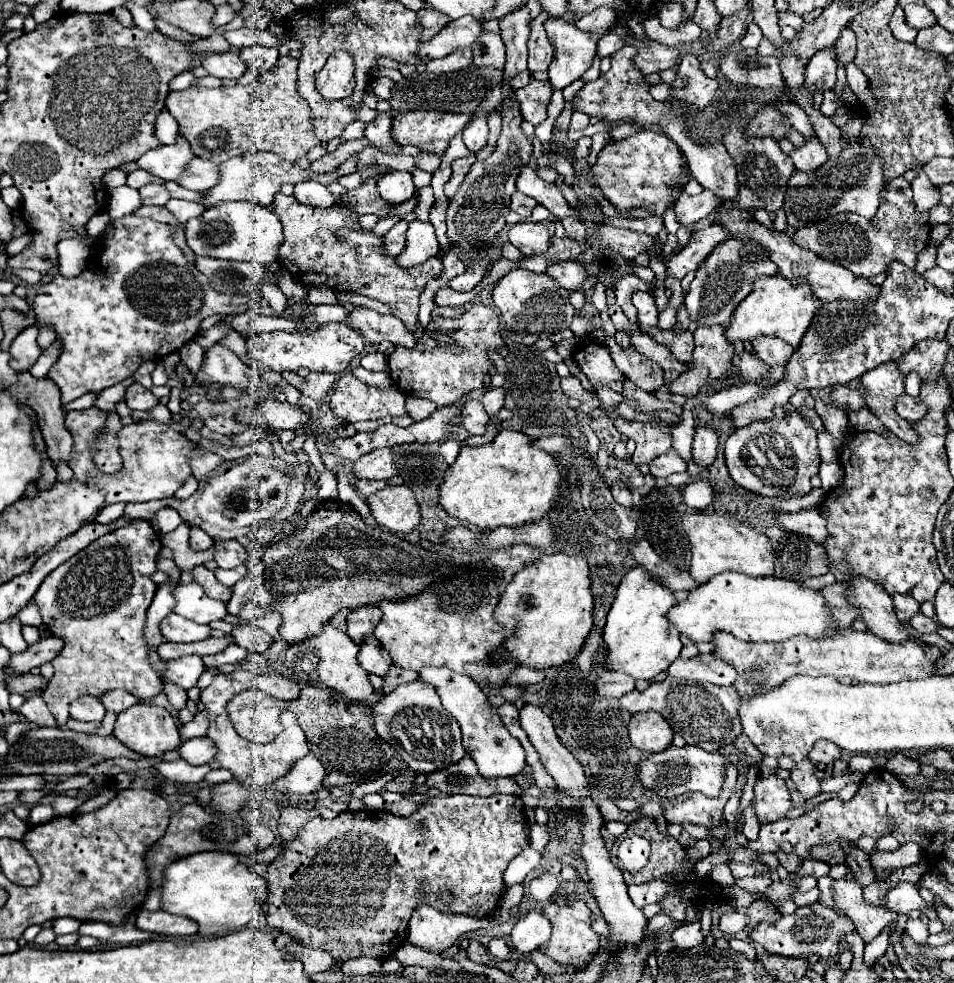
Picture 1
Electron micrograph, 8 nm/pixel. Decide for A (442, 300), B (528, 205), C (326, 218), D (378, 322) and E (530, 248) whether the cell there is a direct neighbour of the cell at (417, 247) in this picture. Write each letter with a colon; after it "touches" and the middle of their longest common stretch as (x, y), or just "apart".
A: apart
B: apart
C: touches (414, 264)
D: apart
E: apart

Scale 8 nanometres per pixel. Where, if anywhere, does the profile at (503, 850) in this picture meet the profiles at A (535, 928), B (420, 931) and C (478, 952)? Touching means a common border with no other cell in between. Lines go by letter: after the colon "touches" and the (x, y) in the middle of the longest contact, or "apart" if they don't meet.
A: apart
B: touches (439, 909)
C: apart

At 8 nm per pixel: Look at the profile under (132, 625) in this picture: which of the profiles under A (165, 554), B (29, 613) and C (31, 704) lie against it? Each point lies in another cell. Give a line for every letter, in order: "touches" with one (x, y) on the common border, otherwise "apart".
A: touches (156, 557)
B: touches (39, 611)
C: touches (49, 710)

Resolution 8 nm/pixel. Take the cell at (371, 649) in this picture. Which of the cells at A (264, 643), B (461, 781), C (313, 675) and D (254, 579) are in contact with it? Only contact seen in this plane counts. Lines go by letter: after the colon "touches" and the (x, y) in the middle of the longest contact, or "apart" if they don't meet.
A: apart
B: apart
C: touches (359, 662)
D: apart

